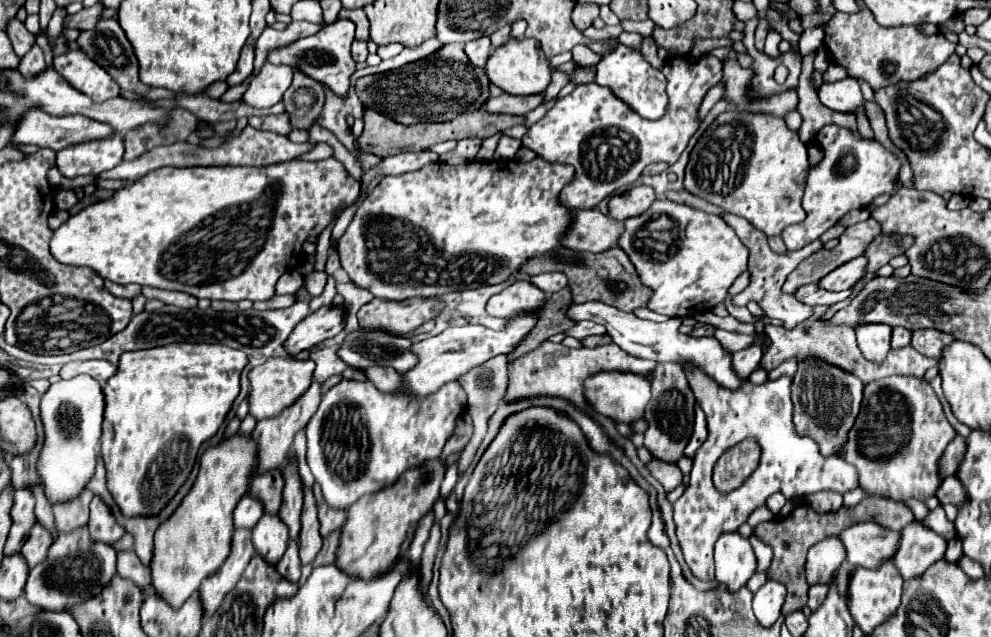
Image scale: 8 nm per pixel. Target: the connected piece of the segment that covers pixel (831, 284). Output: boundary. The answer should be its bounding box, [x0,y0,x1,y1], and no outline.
[819,256,867,292]

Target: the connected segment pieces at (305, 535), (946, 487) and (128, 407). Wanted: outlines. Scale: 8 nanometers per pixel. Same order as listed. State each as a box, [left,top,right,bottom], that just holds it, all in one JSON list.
[[299,488,321,564],[935,474,967,506],[101,342,247,516]]

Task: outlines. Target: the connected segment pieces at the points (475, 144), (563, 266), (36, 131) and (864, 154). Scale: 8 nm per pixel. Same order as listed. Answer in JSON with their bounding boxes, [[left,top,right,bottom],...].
[[441,138,483,164],[521,246,651,312],[13,108,115,150],[783,126,901,250]]

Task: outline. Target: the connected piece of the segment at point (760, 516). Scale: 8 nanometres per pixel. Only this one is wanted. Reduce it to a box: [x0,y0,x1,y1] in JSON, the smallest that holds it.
[747,506,773,528]

